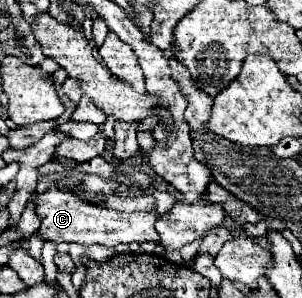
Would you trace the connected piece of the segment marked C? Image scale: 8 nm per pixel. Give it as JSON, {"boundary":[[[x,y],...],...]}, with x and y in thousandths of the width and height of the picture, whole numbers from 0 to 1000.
{"boundary":[[[162,631],[162,644],[142,651],[109,651],[109,678],[123,691],[123,718],[136,732],[136,765],[129,779],[142,785],[149,805],[169,812],[255,812],[275,826],[301,819],[334,819],[354,832],[381,832],[401,812],[507,812],[533,826],[533,805],[513,772],[520,745],[520,711],[387,711],[348,691],[321,691],[301,678],[275,678],[242,664],[242,651],[195,638],[195,631]]]}

